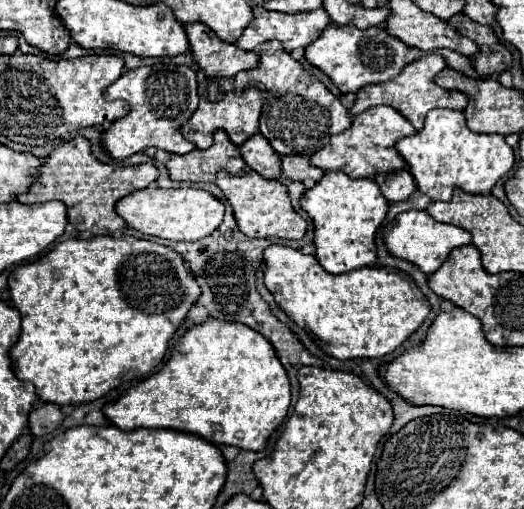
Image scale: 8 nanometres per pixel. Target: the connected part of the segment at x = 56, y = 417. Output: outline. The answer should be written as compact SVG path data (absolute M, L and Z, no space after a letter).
M42 404L34 408L28 416L28 428L32 436L46 436L48 432L56 430L64 420L64 414L56 404Z

